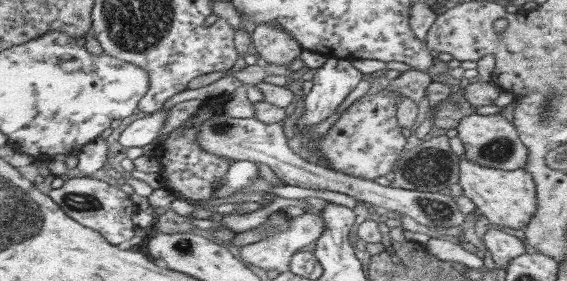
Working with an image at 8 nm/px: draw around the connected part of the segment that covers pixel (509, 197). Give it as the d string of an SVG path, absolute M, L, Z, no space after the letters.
M466 153L459 157L458 183L464 189L464 196L474 202L489 223L510 227L510 229L525 229L538 209L537 192L534 178L524 168L514 171L482 167L466 159Z

